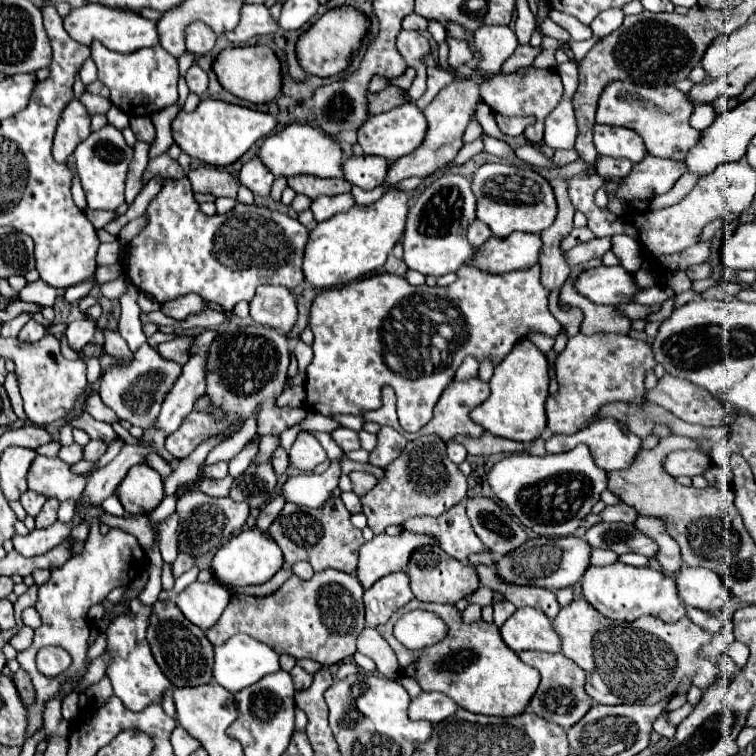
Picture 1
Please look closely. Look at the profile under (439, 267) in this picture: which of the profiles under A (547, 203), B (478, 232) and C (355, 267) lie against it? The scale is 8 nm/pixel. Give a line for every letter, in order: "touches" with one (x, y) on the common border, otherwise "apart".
A: touches (475, 198)
B: touches (467, 236)
C: touches (406, 223)

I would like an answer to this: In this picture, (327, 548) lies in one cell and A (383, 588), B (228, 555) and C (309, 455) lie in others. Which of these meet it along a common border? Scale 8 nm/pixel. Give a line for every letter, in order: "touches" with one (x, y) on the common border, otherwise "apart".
A: apart
B: touches (277, 545)
C: apart

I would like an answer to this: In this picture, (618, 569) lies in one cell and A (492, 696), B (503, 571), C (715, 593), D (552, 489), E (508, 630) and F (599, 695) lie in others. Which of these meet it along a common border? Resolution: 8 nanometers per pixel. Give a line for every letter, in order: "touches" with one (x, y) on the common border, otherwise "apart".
A: apart
B: touches (583, 572)
C: touches (678, 593)
D: apart
E: apart
F: touches (629, 621)

